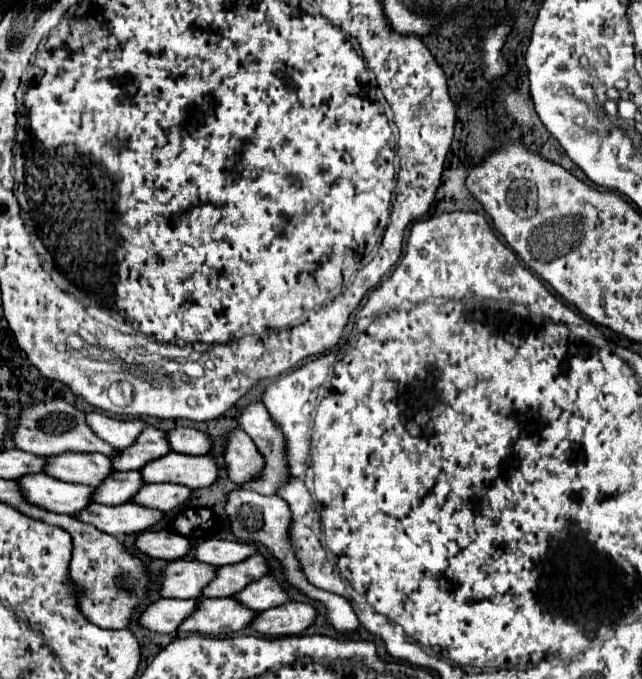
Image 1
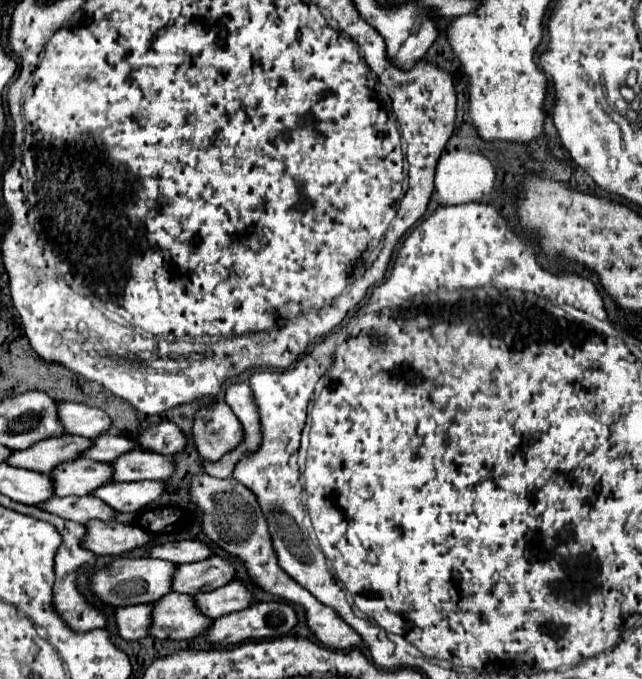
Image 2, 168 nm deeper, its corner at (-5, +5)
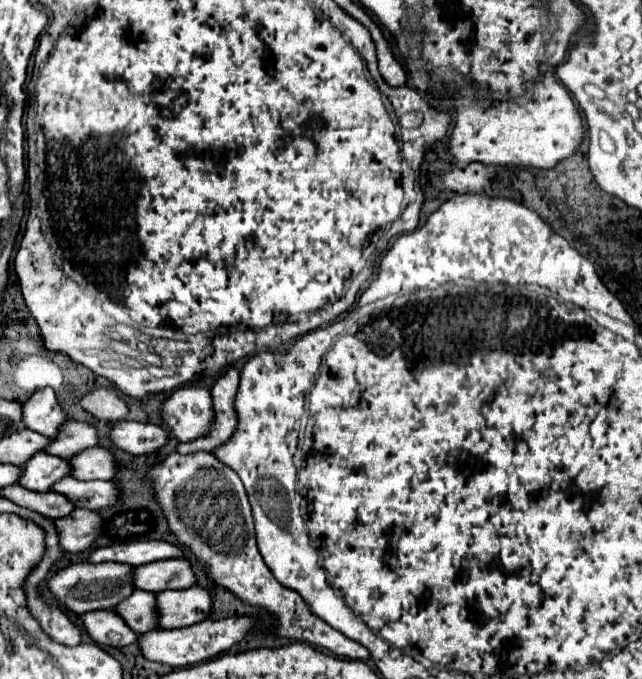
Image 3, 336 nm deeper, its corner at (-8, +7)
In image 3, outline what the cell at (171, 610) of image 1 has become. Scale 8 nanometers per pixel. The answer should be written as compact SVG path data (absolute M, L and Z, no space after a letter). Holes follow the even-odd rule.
M90 611L80 615L80 621L92 641L102 647L124 647L136 643L138 639L138 635L126 627L114 611Z

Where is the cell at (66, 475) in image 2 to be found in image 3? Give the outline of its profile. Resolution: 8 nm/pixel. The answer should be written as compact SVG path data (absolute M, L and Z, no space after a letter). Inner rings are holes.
M40 451L26 461L18 485L30 491L48 491L48 487L52 487L56 479L62 479L68 475L70 475L70 467L66 459L56 459L54 455Z

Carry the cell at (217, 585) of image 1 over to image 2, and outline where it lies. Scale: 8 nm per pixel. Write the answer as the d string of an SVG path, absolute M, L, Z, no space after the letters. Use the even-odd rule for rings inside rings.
M211 557L199 563L179 565L173 589L177 593L209 593L237 577L237 563L231 557Z

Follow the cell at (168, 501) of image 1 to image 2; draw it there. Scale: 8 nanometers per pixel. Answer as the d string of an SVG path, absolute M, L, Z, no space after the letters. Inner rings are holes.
M139 481L139 483L113 483L105 489L93 493L119 513L137 513L149 503L157 501L167 491L167 485L161 481Z

